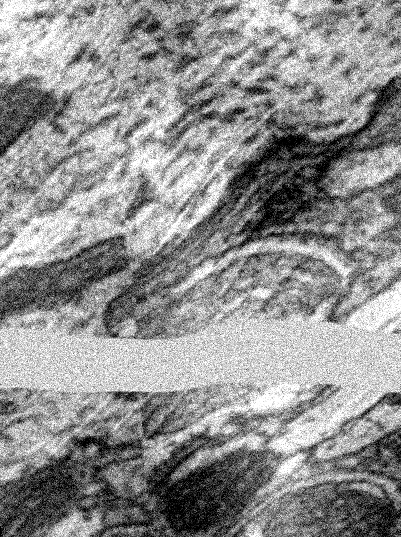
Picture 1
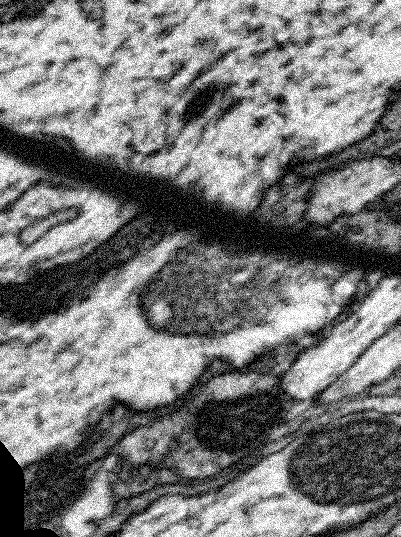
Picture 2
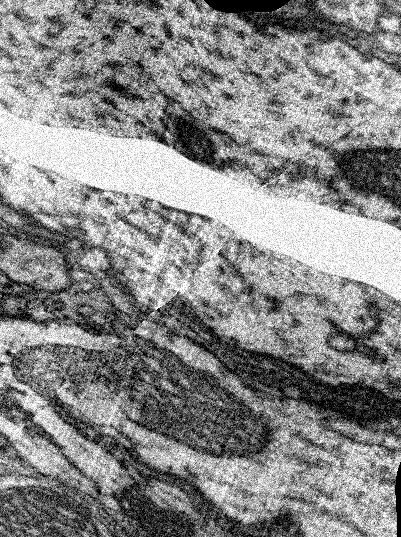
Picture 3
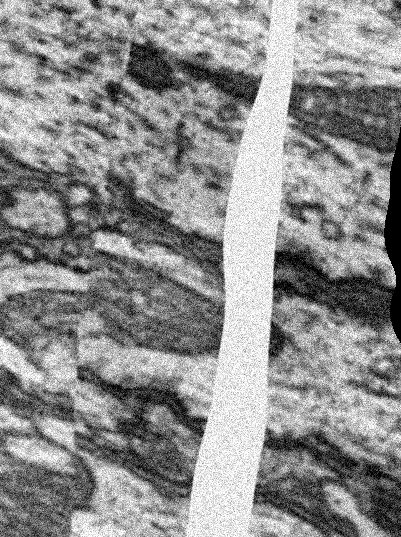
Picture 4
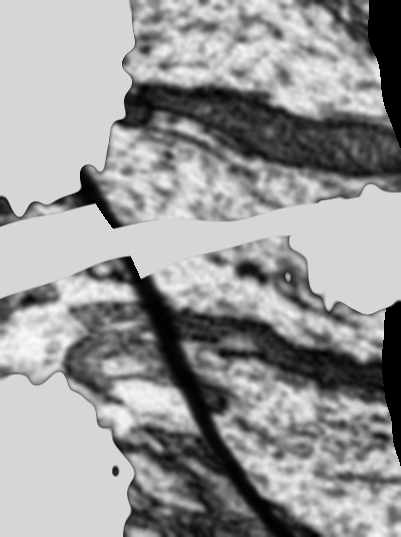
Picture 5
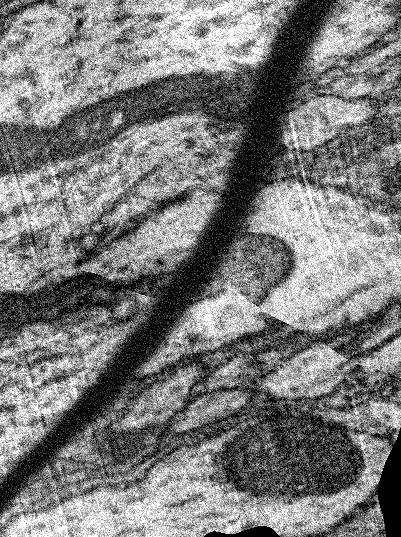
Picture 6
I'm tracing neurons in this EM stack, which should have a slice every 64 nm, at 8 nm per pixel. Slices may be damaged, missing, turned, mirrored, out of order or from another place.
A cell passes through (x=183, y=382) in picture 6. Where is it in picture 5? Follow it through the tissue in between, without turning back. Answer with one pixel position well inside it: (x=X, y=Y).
(x=164, y=486)

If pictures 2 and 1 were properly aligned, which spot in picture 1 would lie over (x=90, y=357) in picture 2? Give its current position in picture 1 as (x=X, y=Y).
(x=58, y=406)

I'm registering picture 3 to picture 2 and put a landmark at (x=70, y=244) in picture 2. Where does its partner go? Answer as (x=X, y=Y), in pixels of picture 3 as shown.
(x=340, y=370)

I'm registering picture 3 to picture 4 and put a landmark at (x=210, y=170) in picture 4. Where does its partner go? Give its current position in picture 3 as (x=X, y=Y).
(x=255, y=277)

